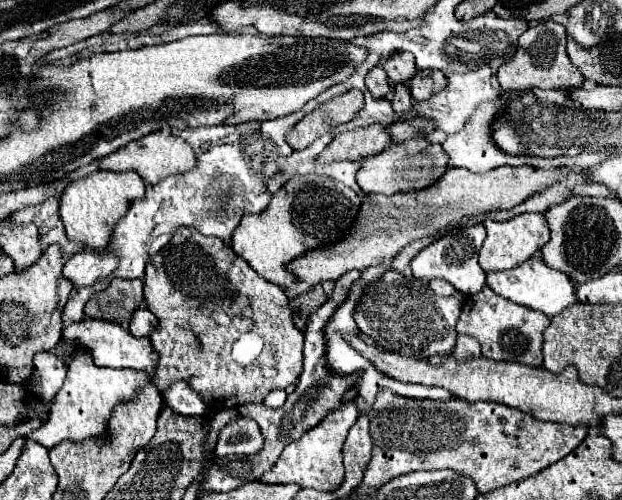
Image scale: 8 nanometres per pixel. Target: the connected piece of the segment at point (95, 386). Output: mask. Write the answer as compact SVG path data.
M63 339L51 349L53 355L61 357L67 365L67 377L63 387L53 397L49 405L49 417L37 431L31 431L29 437L41 443L47 449L63 441L79 443L85 439L105 439L109 419L119 403L129 403L135 399L137 391L149 383L149 375L145 371L133 369L111 369L111 367L97 367L93 363L91 351L75 349L73 345L65 343Z

